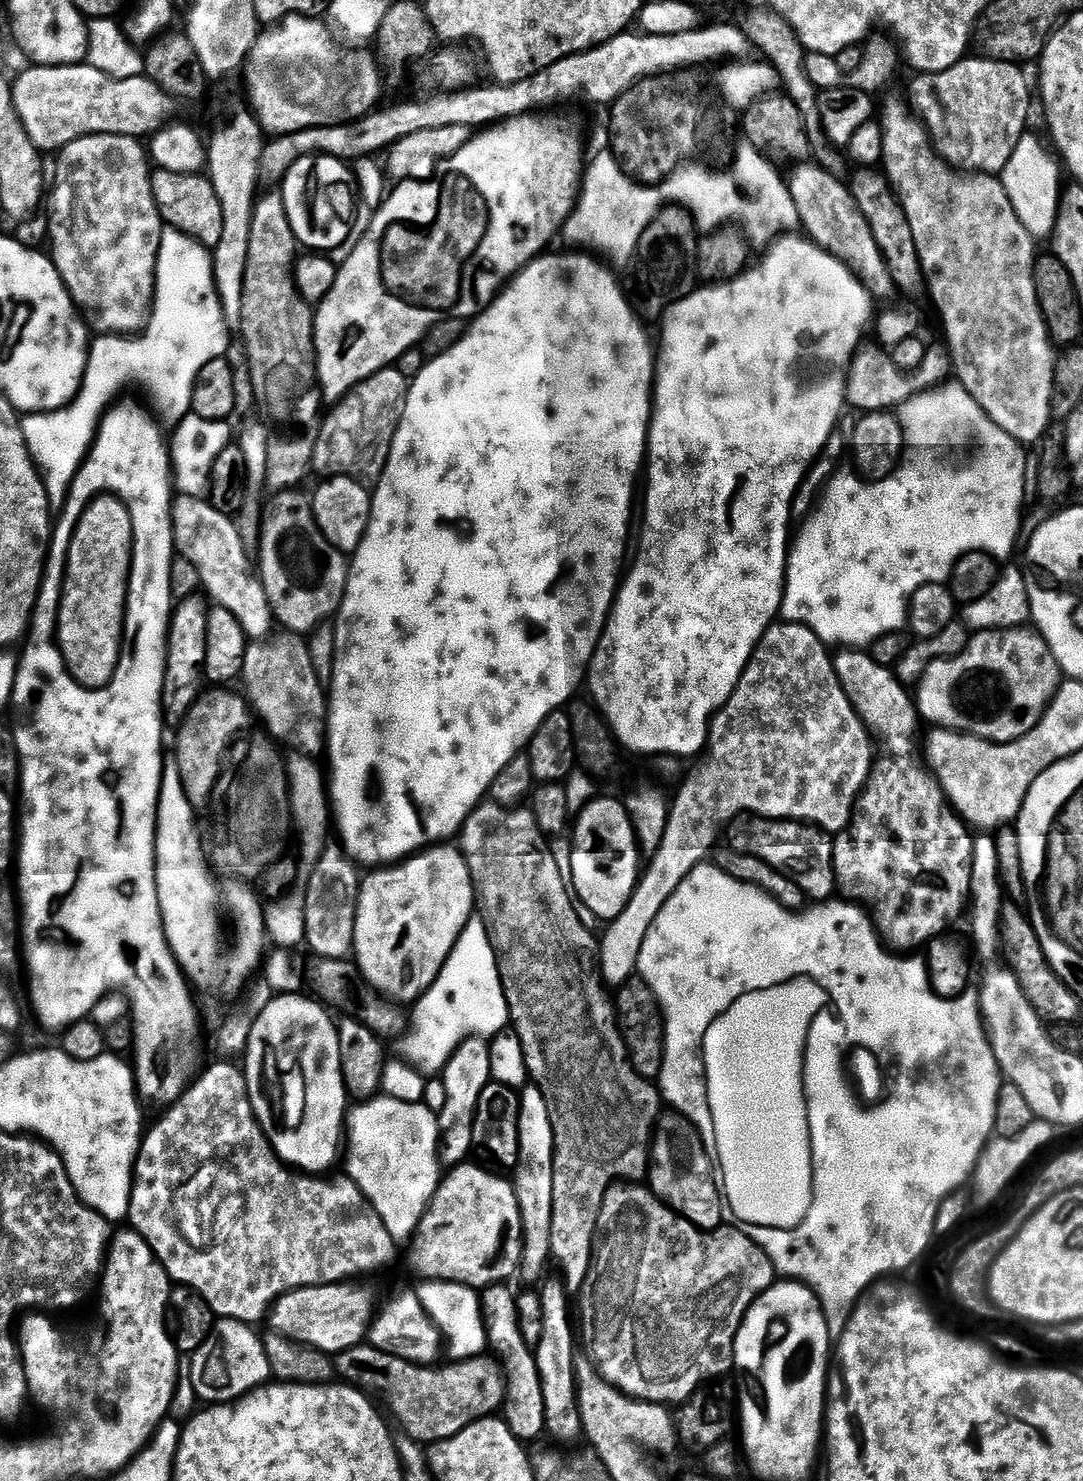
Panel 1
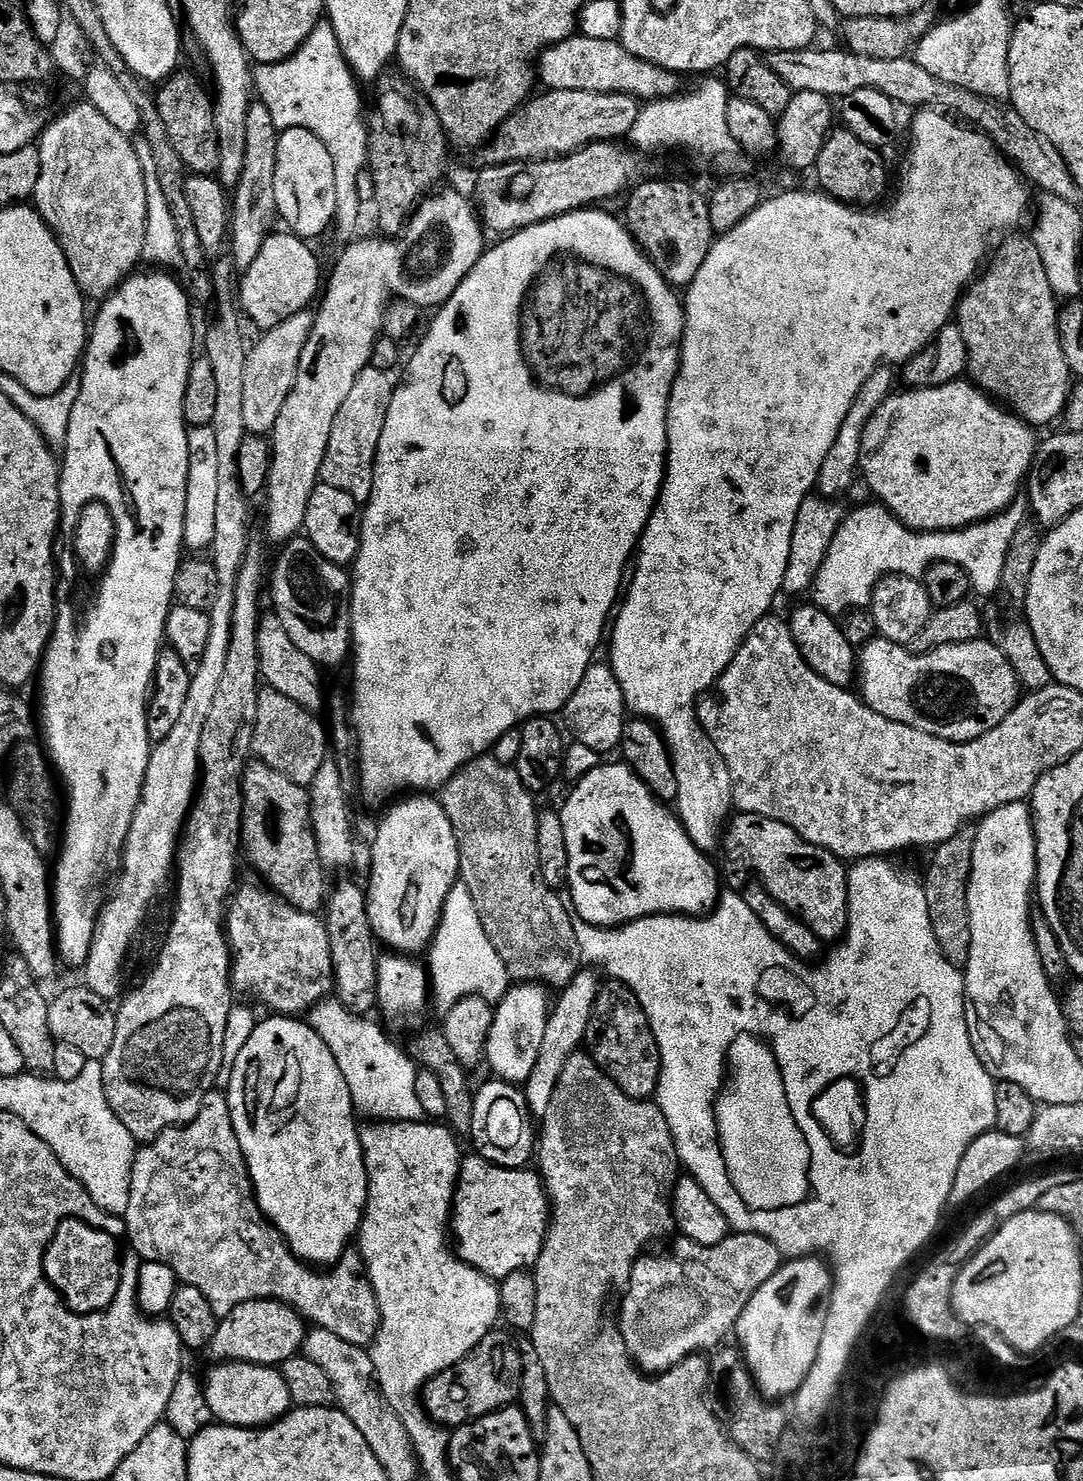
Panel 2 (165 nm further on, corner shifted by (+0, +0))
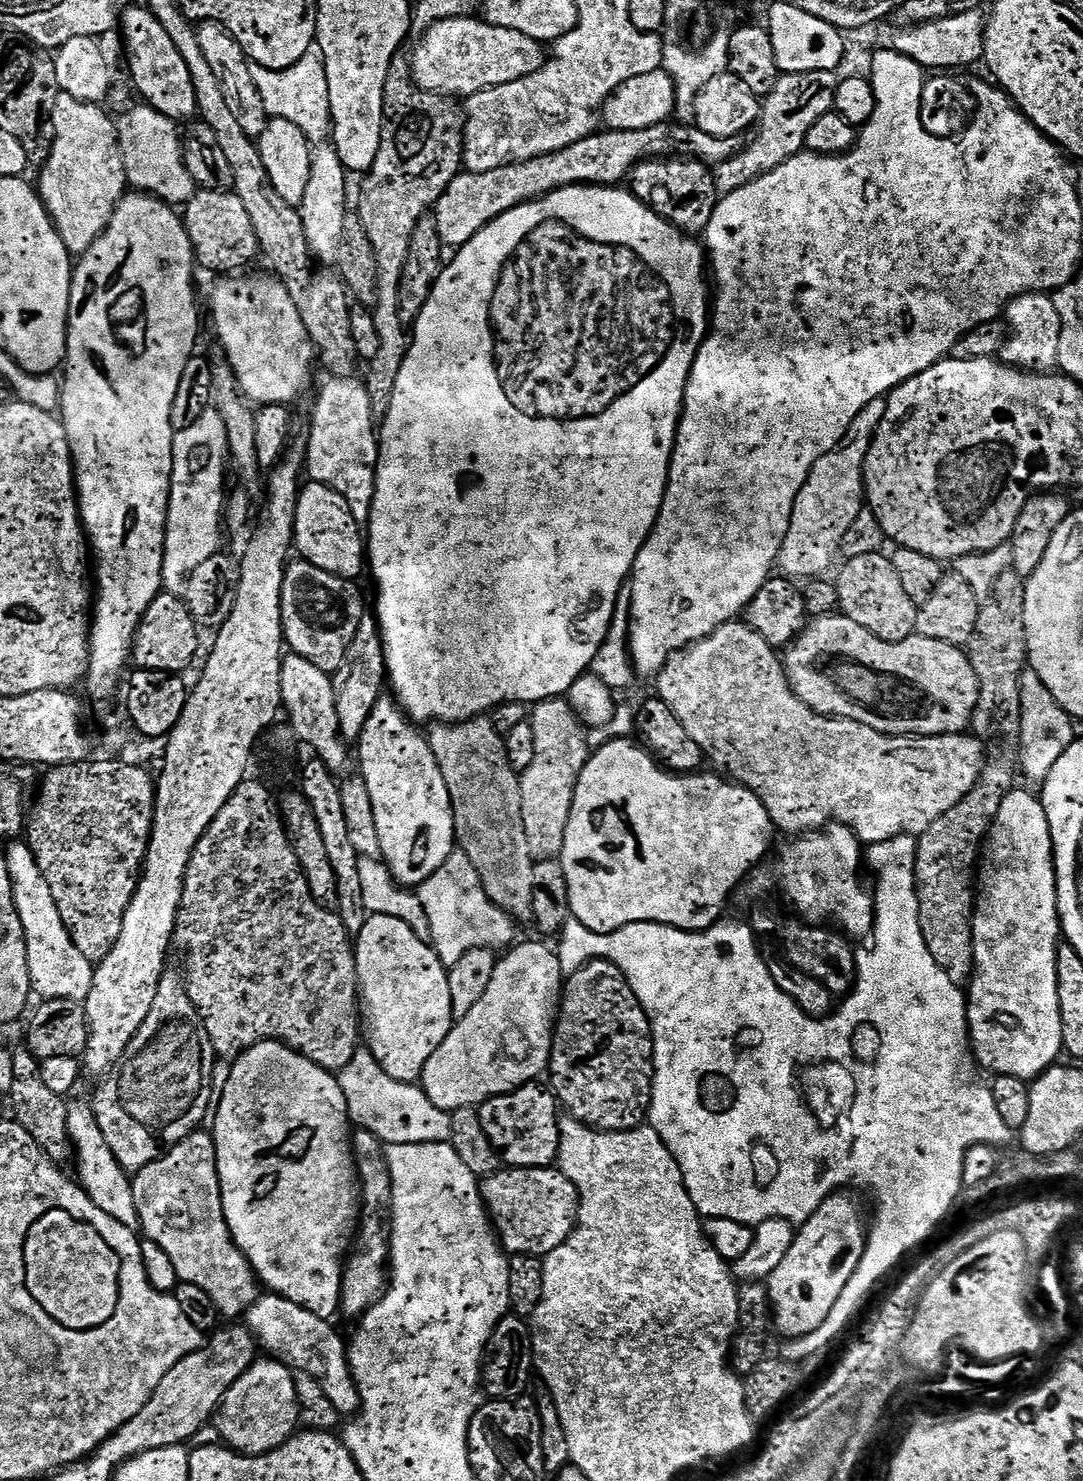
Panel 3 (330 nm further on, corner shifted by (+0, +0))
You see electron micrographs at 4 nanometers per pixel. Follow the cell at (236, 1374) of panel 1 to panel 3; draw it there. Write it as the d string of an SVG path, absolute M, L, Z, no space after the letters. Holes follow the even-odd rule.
M278 1358L257 1359L223 1396L219 1420L216 1427L221 1439L245 1455L267 1455L284 1444L301 1423L293 1369Z

